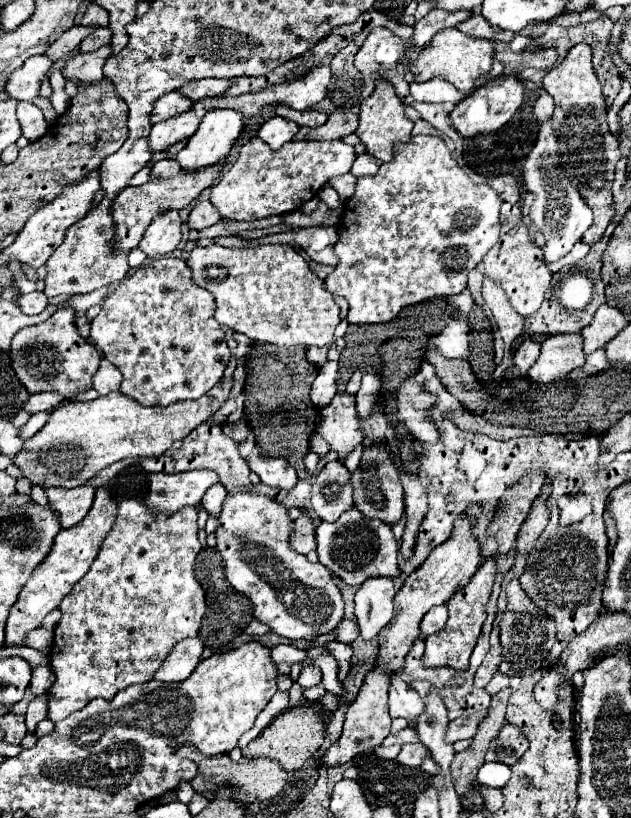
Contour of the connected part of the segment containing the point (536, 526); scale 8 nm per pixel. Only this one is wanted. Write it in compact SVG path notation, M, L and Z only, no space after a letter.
M542 492L534 502L532 502L532 508L524 520L524 524L520 526L520 532L516 534L516 554L514 554L514 564L512 568L508 570L508 574L504 576L504 580L512 580L512 578L520 578L522 576L522 570L524 570L524 564L526 564L526 558L528 558L528 552L534 548L538 536L542 534L542 530L546 528L550 520L550 508L548 508L548 494Z

